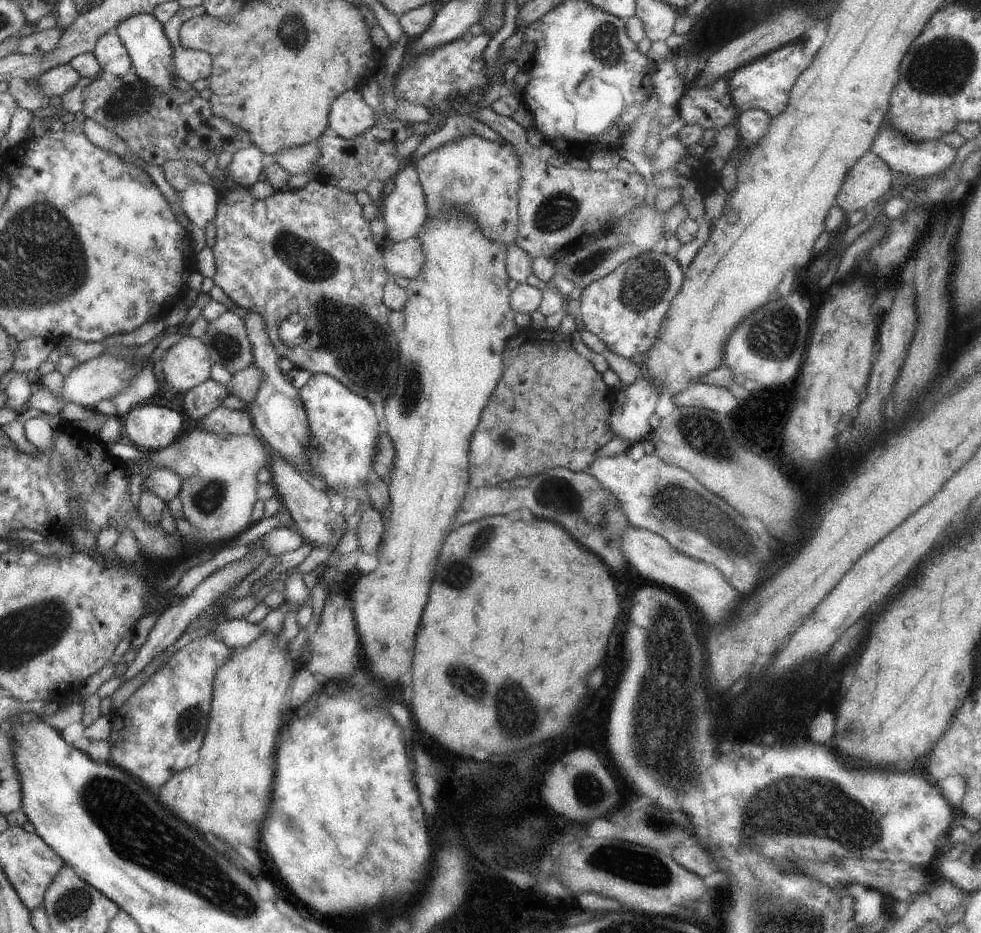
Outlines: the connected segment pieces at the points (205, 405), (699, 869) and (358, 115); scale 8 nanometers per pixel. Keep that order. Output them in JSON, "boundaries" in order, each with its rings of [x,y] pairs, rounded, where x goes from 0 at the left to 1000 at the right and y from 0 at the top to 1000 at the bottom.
{"boundaries":[[[[213,405],[188,420],[187,437],[191,446],[201,452],[223,435],[230,423],[229,414]]],[[[703,901],[690,905],[688,909],[684,909],[682,917],[688,926],[702,935],[712,937],[714,940],[717,940],[717,937],[723,937],[723,935],[731,932],[729,920],[721,911],[717,911],[716,907]]],[[[365,93],[358,94],[346,101],[337,110],[333,122],[333,136],[346,148],[358,150],[381,134],[380,124],[379,116],[368,107]]]]}

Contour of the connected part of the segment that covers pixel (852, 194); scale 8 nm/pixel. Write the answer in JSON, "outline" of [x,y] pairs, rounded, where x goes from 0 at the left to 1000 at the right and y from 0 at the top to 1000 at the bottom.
{"outline":[[[884,161],[863,182],[850,220],[862,229],[884,224],[906,204],[910,193],[911,185],[902,174]]]}

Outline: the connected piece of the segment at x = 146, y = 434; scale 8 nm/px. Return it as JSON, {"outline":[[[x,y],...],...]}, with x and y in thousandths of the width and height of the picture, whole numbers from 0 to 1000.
{"outline":[[[142,433],[122,447],[127,467],[151,483],[162,483],[172,478],[185,461],[187,448],[180,439],[164,433]]]}

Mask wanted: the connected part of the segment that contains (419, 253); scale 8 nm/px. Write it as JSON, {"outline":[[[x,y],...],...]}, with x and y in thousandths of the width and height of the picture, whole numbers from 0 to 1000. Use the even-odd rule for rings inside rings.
{"outline":[[[425,250],[401,262],[393,256],[392,259],[394,262],[388,262],[388,277],[393,295],[417,300],[423,298],[431,287],[431,268],[425,259]]]}

